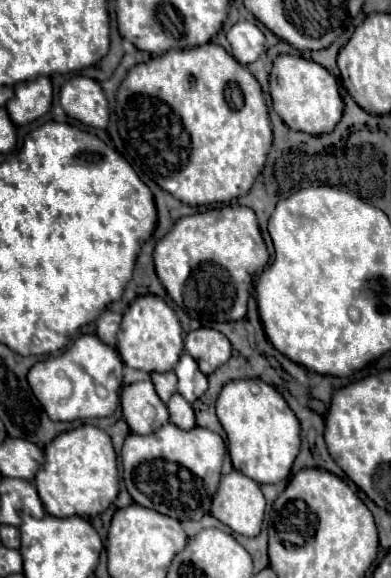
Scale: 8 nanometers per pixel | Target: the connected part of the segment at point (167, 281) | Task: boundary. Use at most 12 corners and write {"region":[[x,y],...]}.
{"region":[[251,209],[181,217],[155,245],[203,325],[247,313],[269,253]]}

